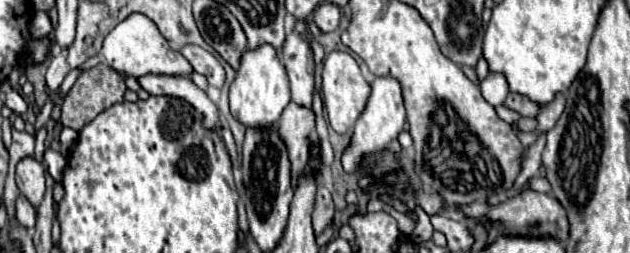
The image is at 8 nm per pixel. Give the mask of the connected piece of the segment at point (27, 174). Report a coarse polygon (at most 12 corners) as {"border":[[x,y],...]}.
{"border":[[33,157],[16,167],[20,192],[37,209],[45,195],[45,171]]}

